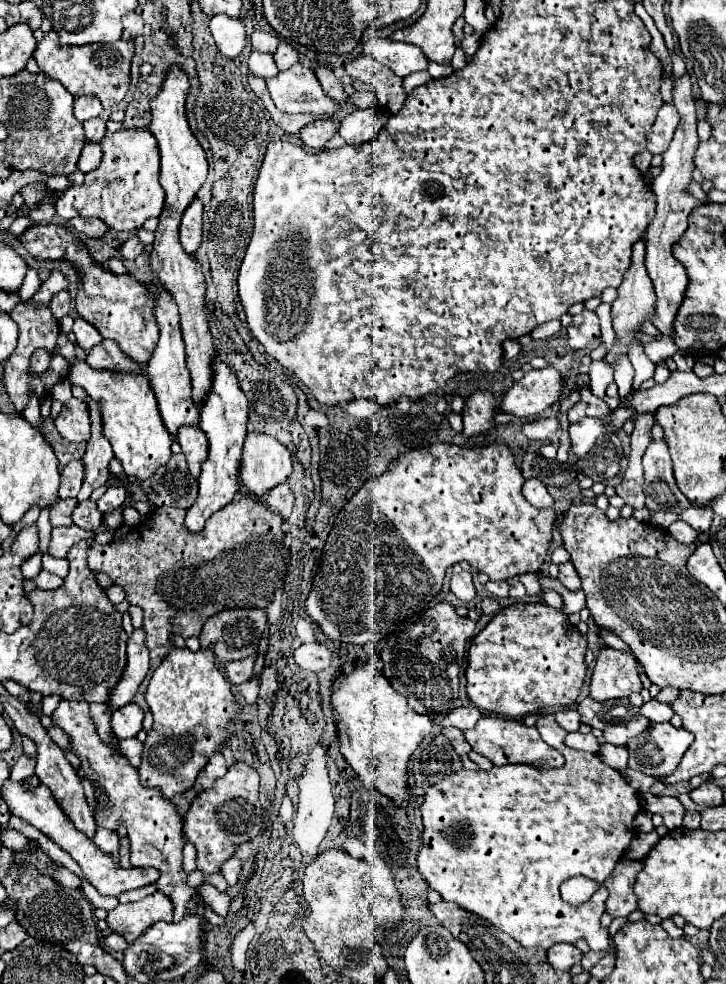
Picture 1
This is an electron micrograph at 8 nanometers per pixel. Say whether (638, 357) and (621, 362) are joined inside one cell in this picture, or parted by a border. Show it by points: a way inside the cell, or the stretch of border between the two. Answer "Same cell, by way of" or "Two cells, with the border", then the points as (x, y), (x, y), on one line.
Two cells, with the border (621, 402), (624, 397), (630, 395), (632, 383), (634, 383), (634, 367), (632, 367), (629, 356)

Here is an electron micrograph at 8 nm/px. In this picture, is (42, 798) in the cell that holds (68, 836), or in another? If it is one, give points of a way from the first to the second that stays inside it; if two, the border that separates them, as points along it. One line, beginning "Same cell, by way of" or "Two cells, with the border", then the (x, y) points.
Same cell, by way of (54, 819)

